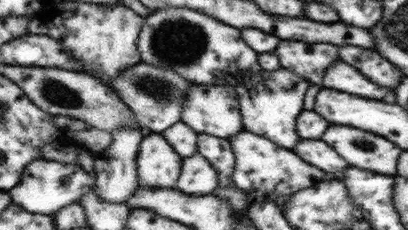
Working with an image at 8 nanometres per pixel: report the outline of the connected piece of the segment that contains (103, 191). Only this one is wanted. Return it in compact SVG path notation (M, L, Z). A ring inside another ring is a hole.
M121 127L111 131L110 134L111 143L107 149L95 156L94 171L97 178L95 193L106 203L126 204L127 199L131 198L139 186L137 157L139 157L140 143L144 141L144 136L139 129L131 129L131 127Z

